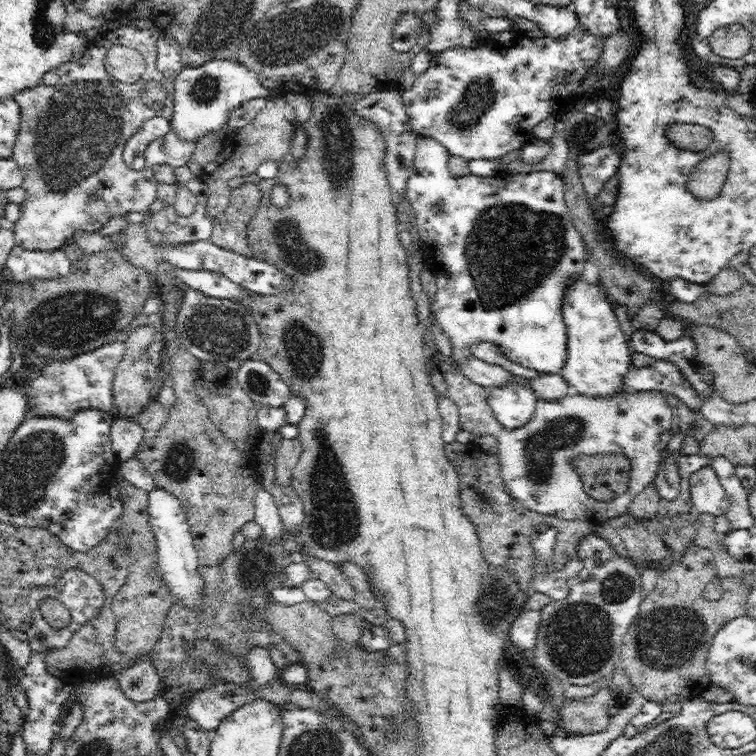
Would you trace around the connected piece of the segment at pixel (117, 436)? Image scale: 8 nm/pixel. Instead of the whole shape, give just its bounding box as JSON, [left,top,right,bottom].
[110,416,146,462]

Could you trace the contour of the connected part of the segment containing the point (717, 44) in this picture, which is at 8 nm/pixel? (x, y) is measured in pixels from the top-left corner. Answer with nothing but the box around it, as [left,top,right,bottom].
[709,24,752,59]

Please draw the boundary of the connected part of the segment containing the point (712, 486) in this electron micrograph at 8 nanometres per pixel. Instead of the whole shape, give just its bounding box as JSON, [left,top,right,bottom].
[689,465,729,517]

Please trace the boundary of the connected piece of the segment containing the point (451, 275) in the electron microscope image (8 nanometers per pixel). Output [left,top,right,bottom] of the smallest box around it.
[406,136,587,373]

